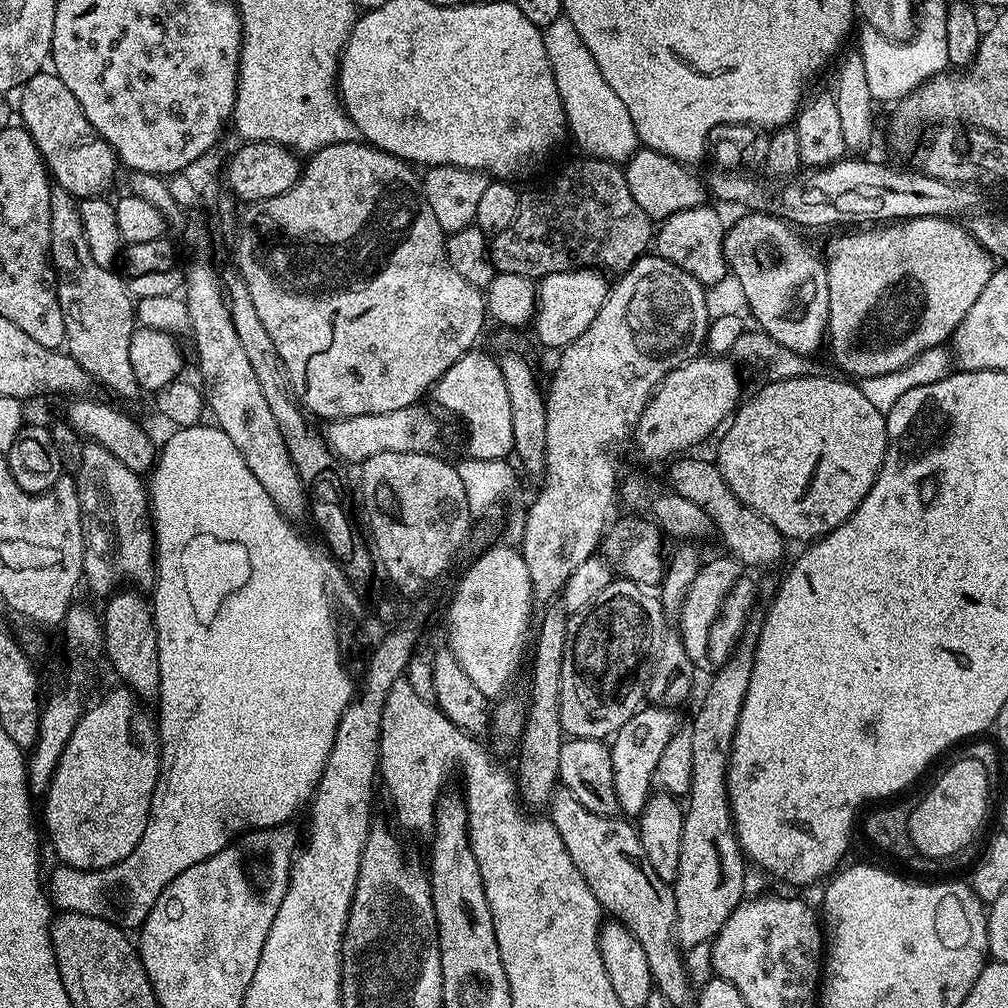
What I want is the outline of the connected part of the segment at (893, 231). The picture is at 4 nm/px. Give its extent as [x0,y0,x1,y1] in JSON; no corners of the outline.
[826,216,994,378]

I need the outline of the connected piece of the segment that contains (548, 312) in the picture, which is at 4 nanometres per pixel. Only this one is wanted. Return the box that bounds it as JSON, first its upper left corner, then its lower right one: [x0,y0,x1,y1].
[535,268,610,350]

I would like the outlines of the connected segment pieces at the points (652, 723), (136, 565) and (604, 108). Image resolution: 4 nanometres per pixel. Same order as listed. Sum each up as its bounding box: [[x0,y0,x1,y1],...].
[[610,706,678,817],[74,442,156,598],[542,14,638,165]]

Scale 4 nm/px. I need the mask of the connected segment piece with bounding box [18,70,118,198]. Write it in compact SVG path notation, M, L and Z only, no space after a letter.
M42 70L19 89L19 96L19 123L36 143L51 179L77 198L107 193L118 169L116 155L112 147L97 134L94 126L90 126L78 98L66 90L66 82L62 82L55 71Z

